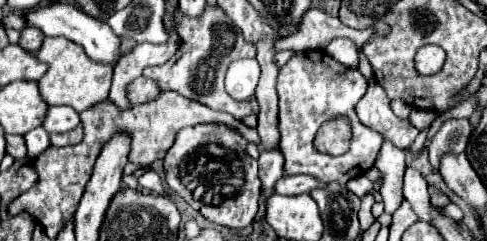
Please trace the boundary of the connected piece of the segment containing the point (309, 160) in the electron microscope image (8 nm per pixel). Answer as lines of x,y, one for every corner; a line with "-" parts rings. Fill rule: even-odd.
305,50
293,52
289,62
279,68
277,78
277,94
279,94
279,132
281,132
281,152
285,156
285,172
287,174
309,174
321,182
339,182
347,184
351,178
361,176
367,172
379,154
381,148
381,134
373,128
361,124
357,118
355,106
367,92
365,76
345,64
339,64
331,56
323,54
321,50
-
345,114
351,120
353,138
351,148
345,152
345,158
327,156
315,150
313,138
317,128
329,120
331,116

